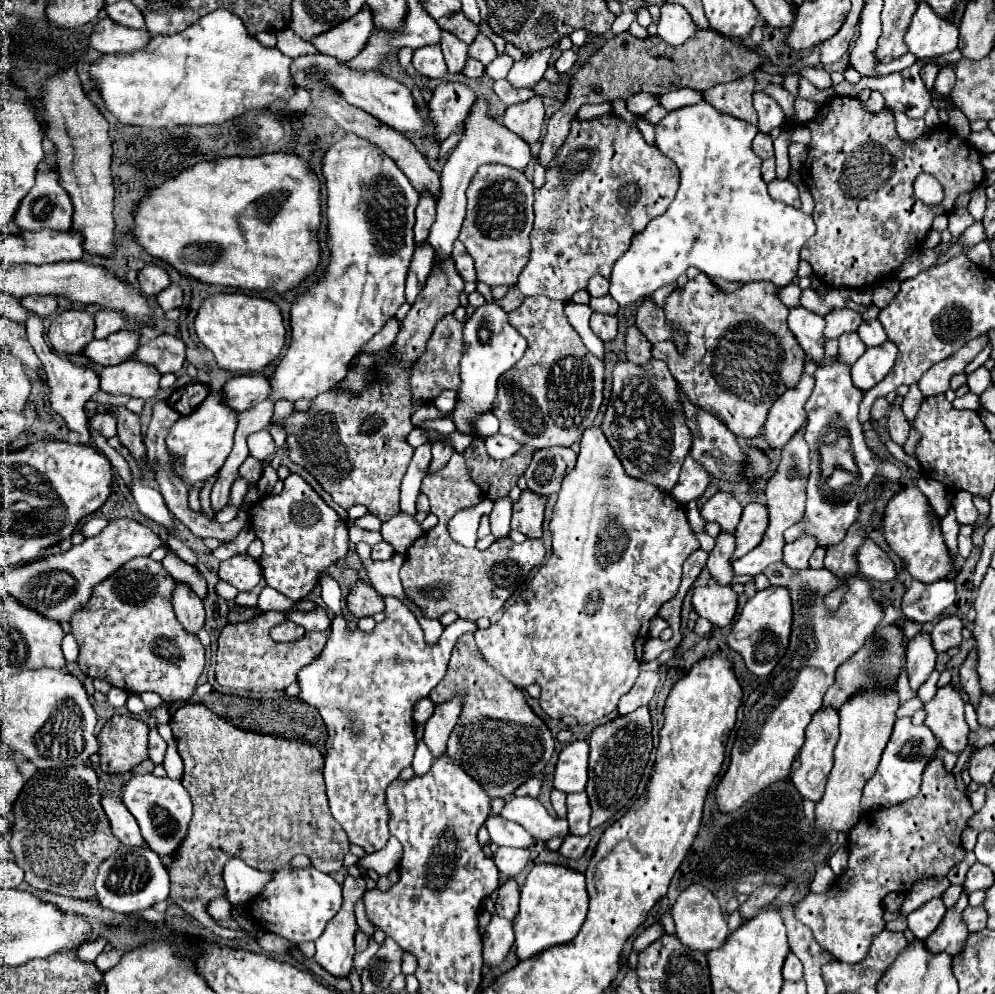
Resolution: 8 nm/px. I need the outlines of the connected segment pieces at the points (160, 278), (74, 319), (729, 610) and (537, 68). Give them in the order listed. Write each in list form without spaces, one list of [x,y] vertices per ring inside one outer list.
[[[144,266],[140,272],[138,272],[138,282],[140,282],[140,290],[146,294],[146,296],[156,296],[160,294],[164,288],[170,286],[170,278],[168,274],[160,268],[160,266]]]
[[[66,310],[58,314],[48,330],[52,348],[62,356],[78,356],[94,338],[94,322],[86,310]]]
[[[708,584],[694,588],[692,606],[698,616],[710,620],[714,626],[728,626],[736,614],[736,592],[730,586]]]
[[[546,48],[546,50],[540,50],[536,54],[526,54],[520,62],[516,62],[510,68],[506,80],[514,88],[534,88],[542,80],[544,72],[548,68],[548,58],[552,56],[552,52],[554,50]]]

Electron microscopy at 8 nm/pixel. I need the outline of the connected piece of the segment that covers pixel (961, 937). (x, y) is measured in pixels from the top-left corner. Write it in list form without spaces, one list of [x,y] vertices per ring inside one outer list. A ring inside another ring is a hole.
[[[962,892],[958,902],[948,908],[944,920],[940,922],[940,926],[924,940],[926,948],[932,952],[932,954],[938,954],[938,952],[948,952],[952,956],[956,956],[962,946],[966,944],[968,940],[968,928],[966,924],[962,922],[962,912],[964,908],[968,906],[968,894]]]

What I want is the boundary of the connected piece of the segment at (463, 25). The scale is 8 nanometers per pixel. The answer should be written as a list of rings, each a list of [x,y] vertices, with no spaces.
[[[456,12],[456,14],[440,18],[438,26],[440,26],[440,30],[454,34],[458,40],[462,40],[466,44],[470,44],[472,38],[476,36],[476,26],[472,26],[472,22],[468,22],[464,12]]]

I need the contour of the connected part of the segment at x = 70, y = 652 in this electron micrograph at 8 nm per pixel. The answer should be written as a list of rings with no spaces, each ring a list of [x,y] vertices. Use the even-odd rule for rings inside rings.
[[[72,634],[64,636],[62,650],[64,650],[64,656],[66,656],[68,662],[78,662],[78,644],[76,644],[76,640],[74,640]]]

